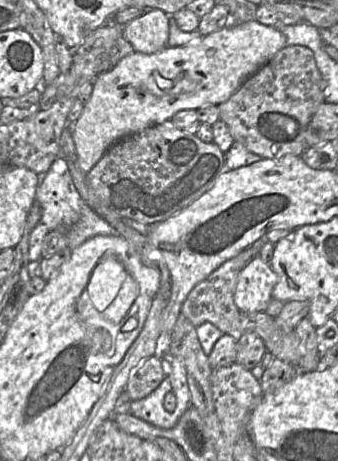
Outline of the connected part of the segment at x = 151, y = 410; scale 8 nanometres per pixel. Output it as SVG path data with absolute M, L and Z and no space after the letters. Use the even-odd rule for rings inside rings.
M166 367L166 376L153 392L143 399L131 401L129 414L162 429L173 428L185 411L181 411L180 402L177 402L173 412L164 409L164 397L171 390L172 385Z

